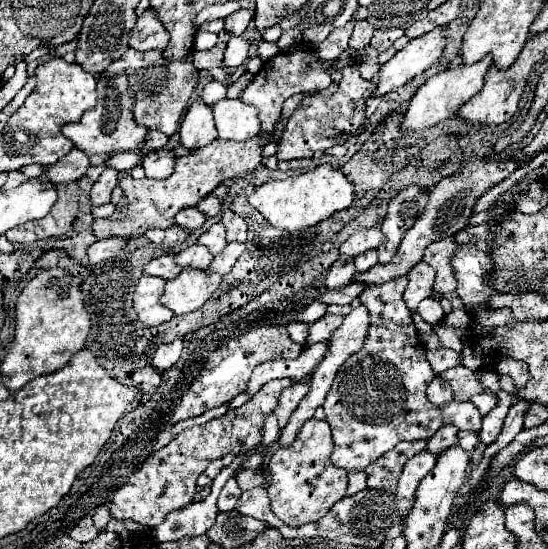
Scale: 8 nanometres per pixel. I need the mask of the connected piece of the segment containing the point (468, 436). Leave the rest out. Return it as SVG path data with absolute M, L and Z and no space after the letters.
M458 433L458 443L460 443L460 447L462 447L464 451L474 449L478 441L480 441L480 439L478 439L476 433Z

